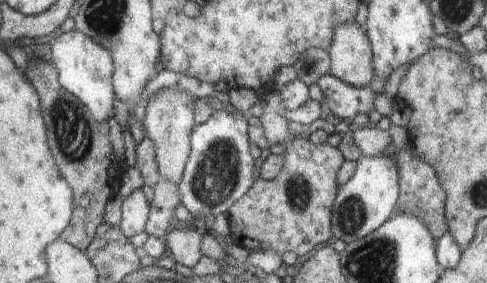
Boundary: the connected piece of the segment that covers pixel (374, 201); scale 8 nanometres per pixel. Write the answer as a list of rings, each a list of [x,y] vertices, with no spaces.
[[[390,155],[364,156],[357,160],[353,176],[338,187],[331,209],[331,232],[333,238],[345,244],[359,240],[377,230],[396,212],[399,198],[399,170],[396,159]]]

